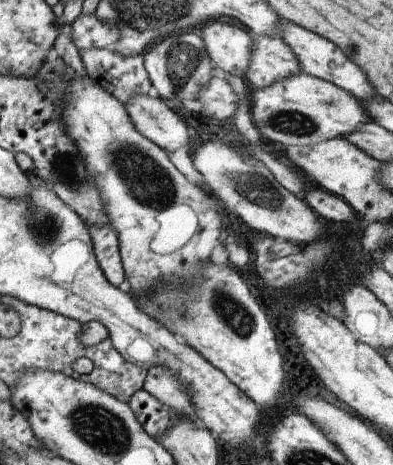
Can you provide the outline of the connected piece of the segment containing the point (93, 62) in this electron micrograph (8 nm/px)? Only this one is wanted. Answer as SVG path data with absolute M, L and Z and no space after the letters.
M101 47L81 50L80 58L86 69L86 75L106 88L111 95L114 95L124 105L133 94L154 92L144 66L144 55L124 56L119 52L113 52L109 47Z

